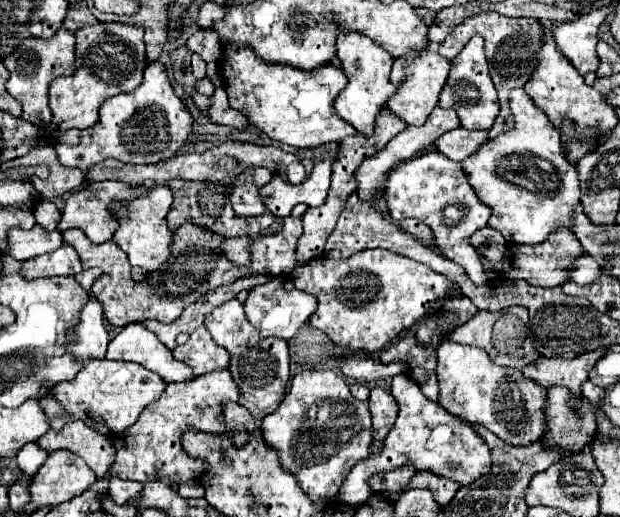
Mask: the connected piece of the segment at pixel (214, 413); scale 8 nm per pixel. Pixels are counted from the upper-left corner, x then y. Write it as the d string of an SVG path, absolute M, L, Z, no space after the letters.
M227 370L197 376L191 382L167 384L161 398L141 412L137 424L129 426L125 432L113 438L115 462L109 468L107 478L119 476L121 480L139 482L163 480L169 485L201 478L205 474L205 460L191 460L191 456L185 456L185 450L181 448L181 436L189 428L197 428L199 432L209 434L223 434L225 420L221 420L221 404L225 404L225 400L239 400L237 384Z

